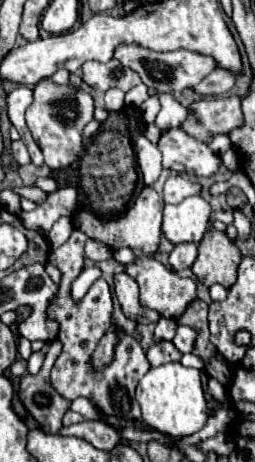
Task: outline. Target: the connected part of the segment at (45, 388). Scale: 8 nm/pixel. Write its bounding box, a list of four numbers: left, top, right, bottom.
[19,341,69,435]

